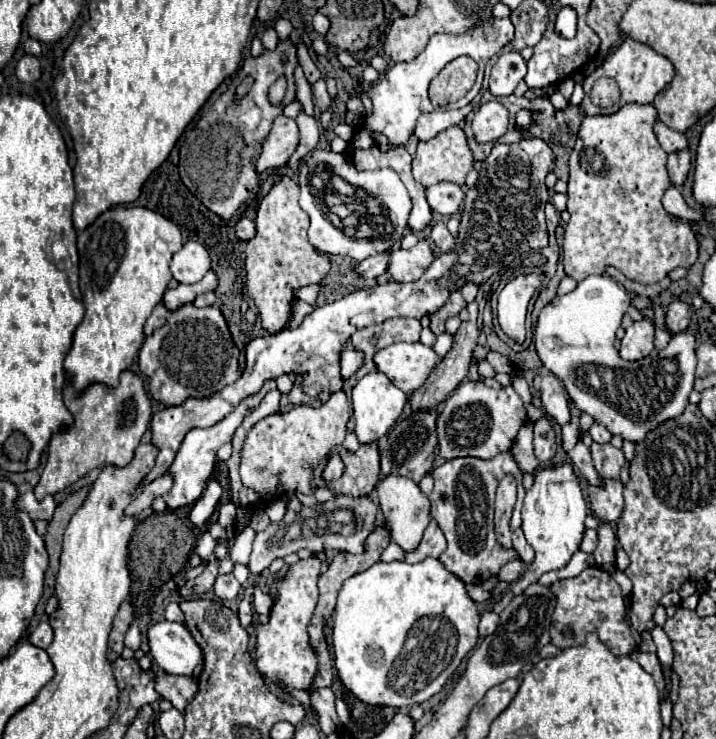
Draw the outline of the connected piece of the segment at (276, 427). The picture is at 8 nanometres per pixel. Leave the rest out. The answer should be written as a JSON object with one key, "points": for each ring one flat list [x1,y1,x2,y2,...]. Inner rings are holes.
{"points":[[344,392,332,394,322,408,296,406,290,412,278,412,262,418,252,426,242,446,240,478,244,486,260,494,262,502,270,502,278,488,282,488,284,496,292,492,314,494,314,470,320,460,328,458,328,454,344,442,348,420,350,412]]}

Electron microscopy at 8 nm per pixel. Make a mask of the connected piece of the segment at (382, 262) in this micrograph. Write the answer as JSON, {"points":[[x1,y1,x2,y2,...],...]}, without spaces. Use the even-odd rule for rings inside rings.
{"points":[[386,250,384,254,376,254,376,256,370,256,366,260,362,260,358,264,358,272,362,278,378,278,382,276,386,270,388,270,388,262,390,262,390,250]]}

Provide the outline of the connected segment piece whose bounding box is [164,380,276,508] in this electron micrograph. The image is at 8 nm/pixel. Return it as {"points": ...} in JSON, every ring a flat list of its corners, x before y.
{"points":[[274,380,264,382,264,386,260,388,258,394,244,398,244,400,242,400,224,420,220,420,218,424,214,424,214,426,210,426,210,428,194,428,194,430,190,430,190,432,186,434,186,438,184,438,184,442,182,442,178,454,176,454,176,460,174,460,174,464,172,464,170,470,168,470,168,476,174,480,170,492,164,496,168,508,180,508,180,506,194,504,194,502,202,496,202,490,206,488,206,482,208,482,208,478,210,478,210,474,212,474,212,470,214,470,214,462,216,462,216,452,218,452,218,448,220,448,222,444,226,444,226,442,232,440,232,436,234,436,236,428,242,424,242,420,260,404,260,400,262,400,262,398,266,396,266,392,270,392,272,388,276,388,276,382,274,382]]}

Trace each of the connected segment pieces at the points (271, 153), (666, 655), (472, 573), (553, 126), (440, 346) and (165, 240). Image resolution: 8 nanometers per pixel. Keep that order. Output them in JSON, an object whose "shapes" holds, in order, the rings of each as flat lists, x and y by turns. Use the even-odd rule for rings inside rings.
{"shapes":[[[278,116,272,124,268,138,262,142,262,154,256,160,256,172,262,174,266,170,286,166,288,158,298,146,298,126,292,118]],[[656,626,652,630,652,640,658,648,656,654,658,654,658,660,662,662,662,668,670,668,670,664,672,664,672,646,670,646,670,640,668,640,668,636,664,634,664,630,660,626]],[[510,452,498,454,492,460,456,458,432,472,434,490,428,496,432,504,430,514,448,540,448,548,438,560,462,582,482,584,498,574,508,560,518,556,514,550,504,550,494,536,494,492,502,474,513,477,522,474]],[[511,94,508,98,498,98,498,102,502,102,506,108,508,108,509,112,509,126,508,132,504,134,504,142,506,144,512,144,518,142,518,140,522,140,523,138,540,138,554,150,554,154,556,154,556,166,554,166,554,174,560,178,560,180,568,180,568,156,570,156,570,150,574,148,574,142,576,142,576,134,578,134,578,126,580,126,580,122,582,122,582,118,584,118,584,114,582,114,582,106,568,106,566,110,562,110,562,112,558,112,558,110,554,110,554,106,548,98,538,97,534,98,534,100,528,100,528,98,518,97,515,94],[522,108,526,108,526,110,530,110,530,112,534,112,534,122,530,124,530,128,528,130,518,130,516,128,516,112,518,110,522,110]],[[444,330,444,332,438,336,436,344,434,344,434,350,438,352,438,356,444,356,444,354,452,348,452,342,454,342,454,334,450,334,450,332]],[[122,206,110,208,110,210,106,210,104,214,100,214,98,220,96,220,94,224,90,224,86,230,82,230,82,232,78,234,78,254,80,254,80,292,82,292,82,302,84,302,86,314,84,314,82,324,80,324,80,326,76,328,76,332,74,332,72,350,70,350,70,354,66,356,66,360,64,360,64,370,66,370,68,378,72,380,72,386,74,386,76,394,80,394,80,392,82,392,86,386,90,386,90,384,118,386,118,376,120,376,120,372,122,372,122,370,128,370,128,368,132,366,132,362,134,362,134,358,136,358,136,354,138,354,138,350,140,350,140,346,142,346,142,342,144,342,144,332,142,332,144,322,146,322,148,316,152,314,154,306,162,300,162,294,164,294,164,290,166,290,166,284,168,284,170,278,172,278,172,272,170,272,170,260,172,260,174,252,178,252,180,248,182,248,182,234,180,234,178,226,176,226,172,220,168,220,168,218,164,218,162,214,152,212,152,210,148,210,148,208,122,208]]]}

